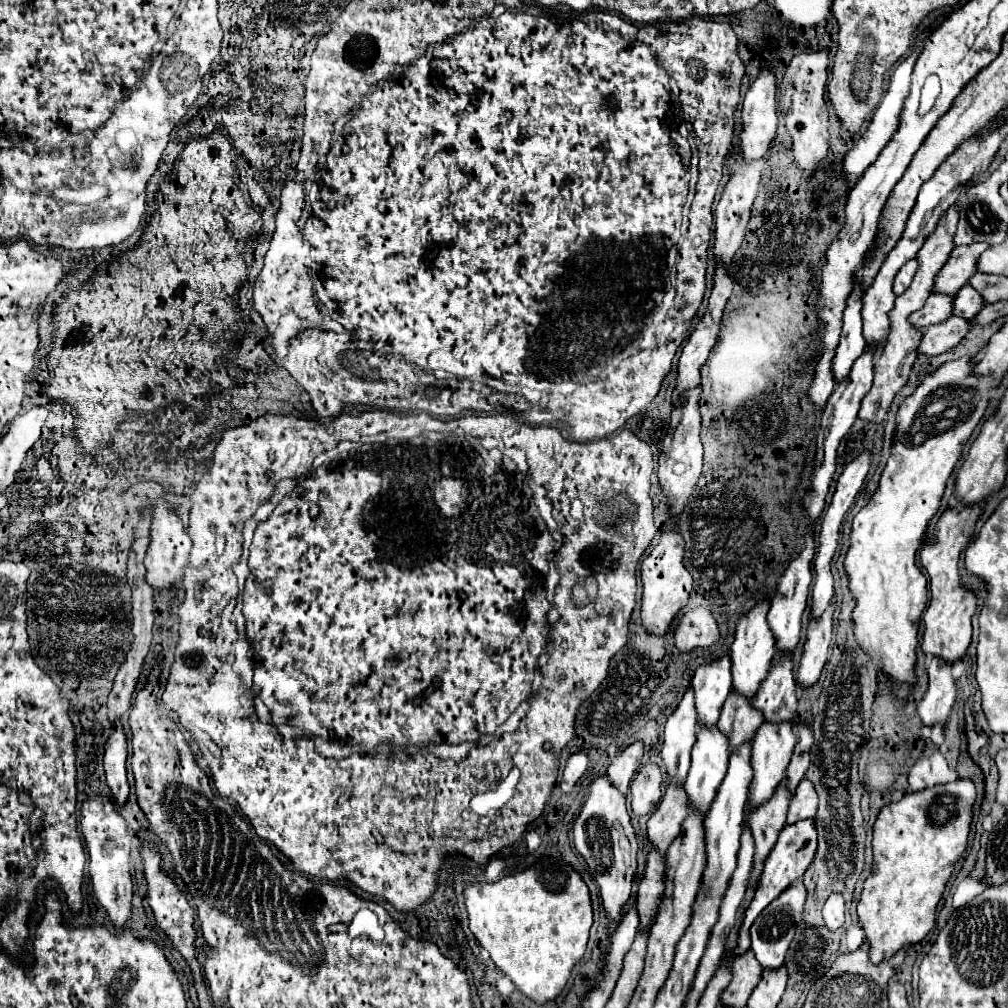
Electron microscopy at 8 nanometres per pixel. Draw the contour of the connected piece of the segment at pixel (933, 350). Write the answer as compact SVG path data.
M949 316L945 322L939 322L937 326L929 326L919 344L919 354L939 356L943 352L949 352L965 338L969 328L971 322L957 316Z

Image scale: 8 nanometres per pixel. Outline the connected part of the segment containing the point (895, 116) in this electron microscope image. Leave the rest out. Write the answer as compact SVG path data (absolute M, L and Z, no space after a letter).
M925 32L925 34L917 40L917 48L915 48L915 52L913 52L913 54L911 54L905 62L901 62L901 64L897 66L897 70L895 70L895 72L893 72L893 76L891 76L889 90L885 92L885 96L883 96L881 104L877 106L875 116L873 116L873 120L871 120L871 124L869 124L867 132L865 132L859 140L855 140L853 148L851 148L851 150L847 152L847 156L845 156L843 170L845 170L845 176L847 176L847 180L849 180L849 186L851 186L851 188L853 188L853 186L855 186L855 182L861 178L861 174L867 170L867 166L869 166L869 164L873 164L873 162L877 160L877 154L883 150L883 146L889 142L891 134L897 130L897 124L899 124L899 112L901 112L901 106L903 106L905 96L909 94L909 76L911 76L911 70L913 70L913 64L915 64L915 60L917 60L919 52L921 52L921 42L923 42L923 38L925 38L927 34L929 34L929 32Z

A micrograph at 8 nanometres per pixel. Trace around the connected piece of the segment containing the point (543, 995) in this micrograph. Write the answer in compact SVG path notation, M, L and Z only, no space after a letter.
M539 860L529 870L515 876L505 876L499 882L467 884L465 906L473 936L491 954L495 966L511 978L521 994L537 1004L547 1004L563 992L573 966L585 954L589 928L593 924L589 890L569 864L561 860Z

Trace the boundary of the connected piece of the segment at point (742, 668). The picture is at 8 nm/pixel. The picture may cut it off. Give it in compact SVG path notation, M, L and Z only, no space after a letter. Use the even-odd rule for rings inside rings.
M759 602L747 616L743 616L737 624L735 632L735 642L731 646L731 676L733 676L733 690L741 694L745 700L753 700L757 690L761 688L761 682L769 674L769 666L775 656L775 638L767 626L767 610L769 602Z

